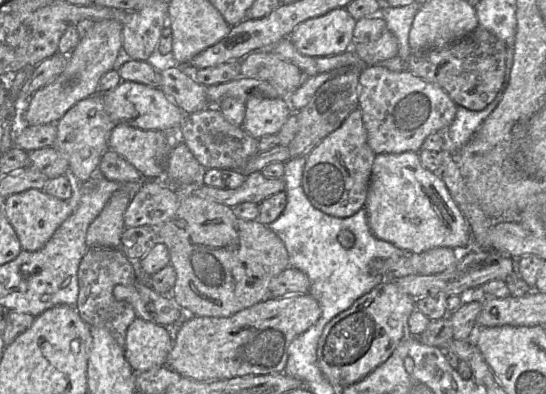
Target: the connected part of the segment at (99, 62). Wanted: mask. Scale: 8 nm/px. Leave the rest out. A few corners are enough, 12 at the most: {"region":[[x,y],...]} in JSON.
{"region":[[95,22],[62,73],[30,97],[26,125],[56,123],[98,93],[122,24]]}

